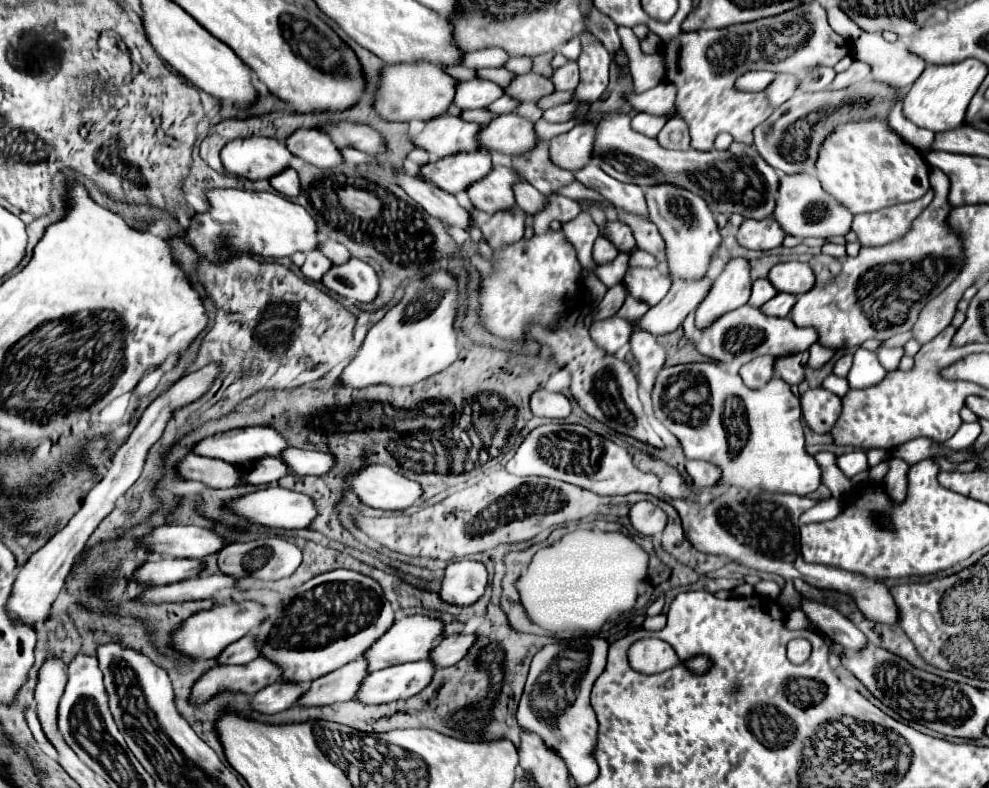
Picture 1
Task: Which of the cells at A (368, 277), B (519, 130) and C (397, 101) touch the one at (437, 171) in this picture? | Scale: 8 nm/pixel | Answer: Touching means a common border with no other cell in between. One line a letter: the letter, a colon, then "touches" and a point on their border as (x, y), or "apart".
A: apart
B: touches (488, 149)
C: apart

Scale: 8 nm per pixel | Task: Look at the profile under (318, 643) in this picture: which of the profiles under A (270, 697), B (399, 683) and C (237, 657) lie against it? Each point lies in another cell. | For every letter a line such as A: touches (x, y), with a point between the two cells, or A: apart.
A: touches (292, 683)
B: apart
C: touches (256, 644)

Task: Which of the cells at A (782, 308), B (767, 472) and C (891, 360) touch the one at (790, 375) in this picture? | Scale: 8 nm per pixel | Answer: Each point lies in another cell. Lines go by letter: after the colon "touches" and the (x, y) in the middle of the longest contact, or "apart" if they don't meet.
A: apart
B: touches (783, 380)
C: apart

